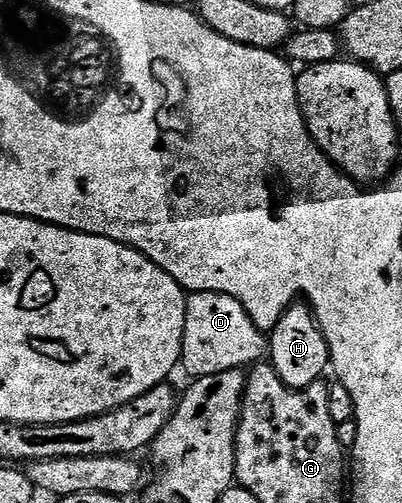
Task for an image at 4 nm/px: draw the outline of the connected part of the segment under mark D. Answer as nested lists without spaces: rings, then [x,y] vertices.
[[[192,292],[187,295],[186,328],[182,370],[193,379],[214,376],[214,372],[244,370],[259,363],[266,354],[266,334],[250,320],[246,308],[234,296],[214,292]]]

